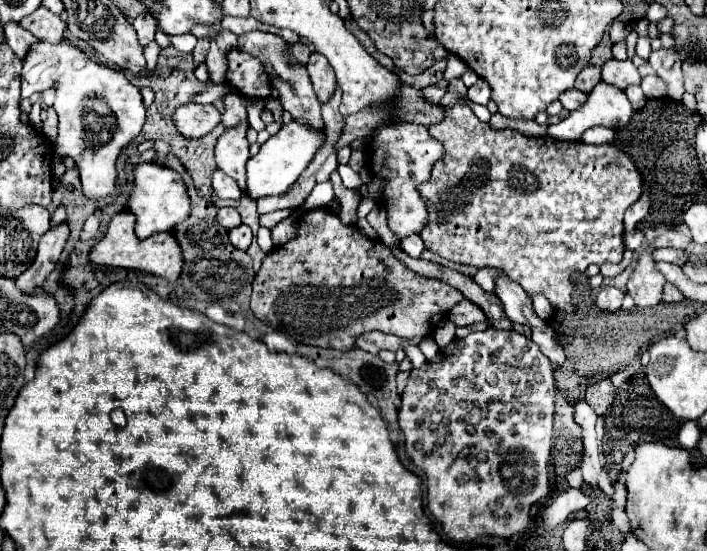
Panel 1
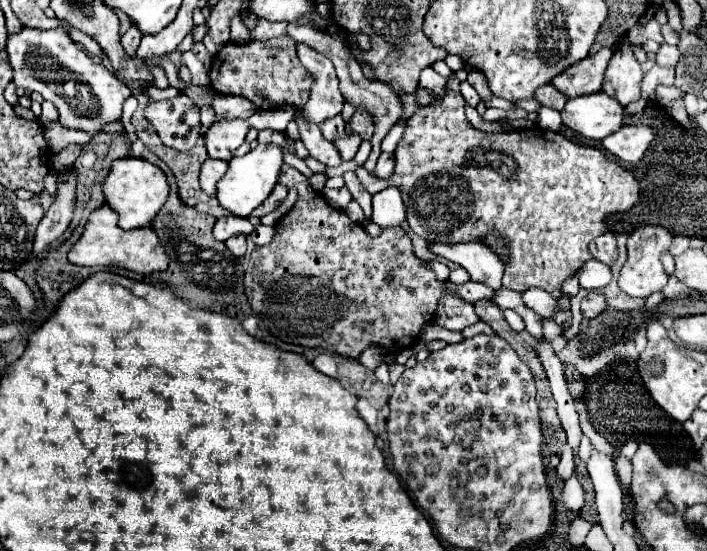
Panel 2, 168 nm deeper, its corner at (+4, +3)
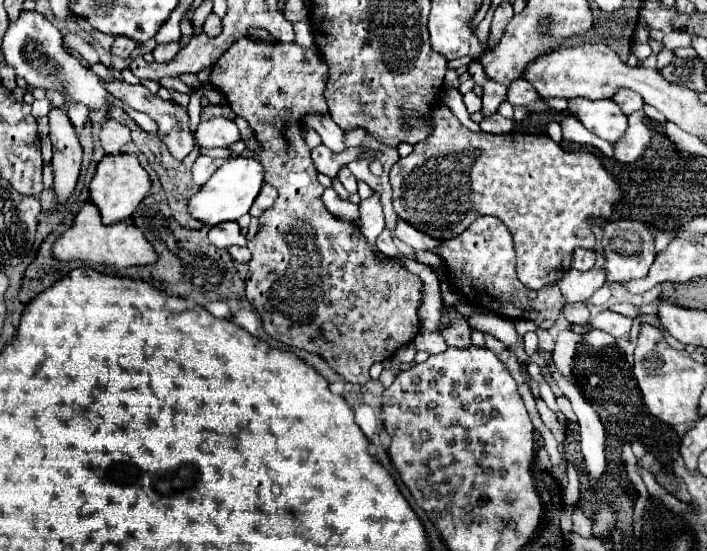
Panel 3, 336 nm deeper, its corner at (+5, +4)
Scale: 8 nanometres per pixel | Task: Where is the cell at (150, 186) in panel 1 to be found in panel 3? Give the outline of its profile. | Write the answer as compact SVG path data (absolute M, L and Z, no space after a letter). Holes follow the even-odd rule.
M105 154L95 168L95 174L89 186L89 198L99 208L103 224L111 224L111 222L131 218L131 212L149 194L149 190L151 190L149 174L143 170L135 154L117 154L117 156Z

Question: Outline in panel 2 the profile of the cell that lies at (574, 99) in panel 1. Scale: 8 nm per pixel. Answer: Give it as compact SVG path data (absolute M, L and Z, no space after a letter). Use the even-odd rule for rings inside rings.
M548 85L548 87L540 87L540 91L536 91L536 99L544 105L544 107L552 107L556 111L562 111L568 97L564 93L560 93L556 87Z

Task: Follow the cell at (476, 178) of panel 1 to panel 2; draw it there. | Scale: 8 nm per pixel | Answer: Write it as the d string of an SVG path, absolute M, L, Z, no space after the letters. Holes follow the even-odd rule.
M446 89L446 93L442 97L438 97L434 103L420 107L410 119L408 119L408 127L404 131L404 137L400 139L396 151L396 167L394 167L394 175L388 179L388 183L384 181L382 187L386 185L394 185L402 191L402 199L408 211L408 225L410 229L426 239L428 243L446 243L446 245L454 245L454 243L468 243L468 241L480 241L482 237L486 237L490 231L498 231L506 241L508 241L508 251L510 257L506 261L506 281L504 287L512 289L512 291L526 291L528 287L540 287L544 291L548 291L552 297L560 297L562 295L562 283L572 277L574 273L578 273L578 269L592 259L592 253L588 249L588 243L592 239L596 239L598 235L608 231L606 219L614 213L622 213L628 211L636 201L638 201L638 181L634 179L632 171L620 167L616 161L610 161L604 157L604 153L600 153L594 147L586 147L586 145L578 145L568 141L562 133L554 133L554 131L546 131L546 129L518 129L518 131L504 131L504 133L486 133L482 129L476 129L464 115L464 101L460 93L454 93L450 89Z

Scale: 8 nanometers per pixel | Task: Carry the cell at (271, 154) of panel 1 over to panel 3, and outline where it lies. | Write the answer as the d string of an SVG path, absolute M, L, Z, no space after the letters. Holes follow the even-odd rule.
M241 156L225 160L225 164L199 188L199 192L189 198L189 216L209 228L221 222L233 222L249 212L261 186L263 186L263 166L259 166L257 160Z

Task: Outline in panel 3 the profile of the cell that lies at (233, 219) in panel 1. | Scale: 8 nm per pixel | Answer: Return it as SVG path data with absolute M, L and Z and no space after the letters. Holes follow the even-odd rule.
M223 222L219 226L213 226L209 230L209 242L217 248L229 248L229 246L247 246L247 238L239 232L237 222Z

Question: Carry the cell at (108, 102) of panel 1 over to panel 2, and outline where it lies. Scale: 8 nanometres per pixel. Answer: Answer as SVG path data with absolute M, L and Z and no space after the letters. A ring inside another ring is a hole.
M22 29L8 37L6 51L14 67L14 85L26 93L38 91L52 101L60 113L60 123L66 129L78 129L96 137L106 123L122 119L122 105L130 97L130 89L104 65L94 63L80 45L76 45L66 29Z

